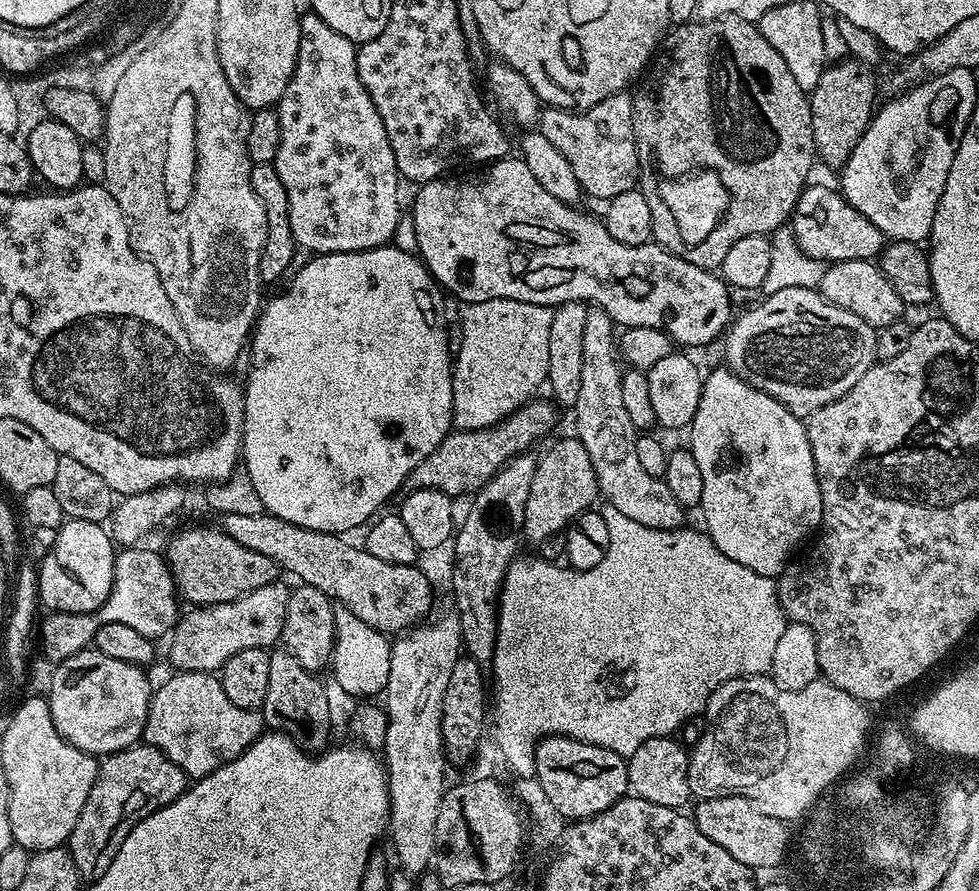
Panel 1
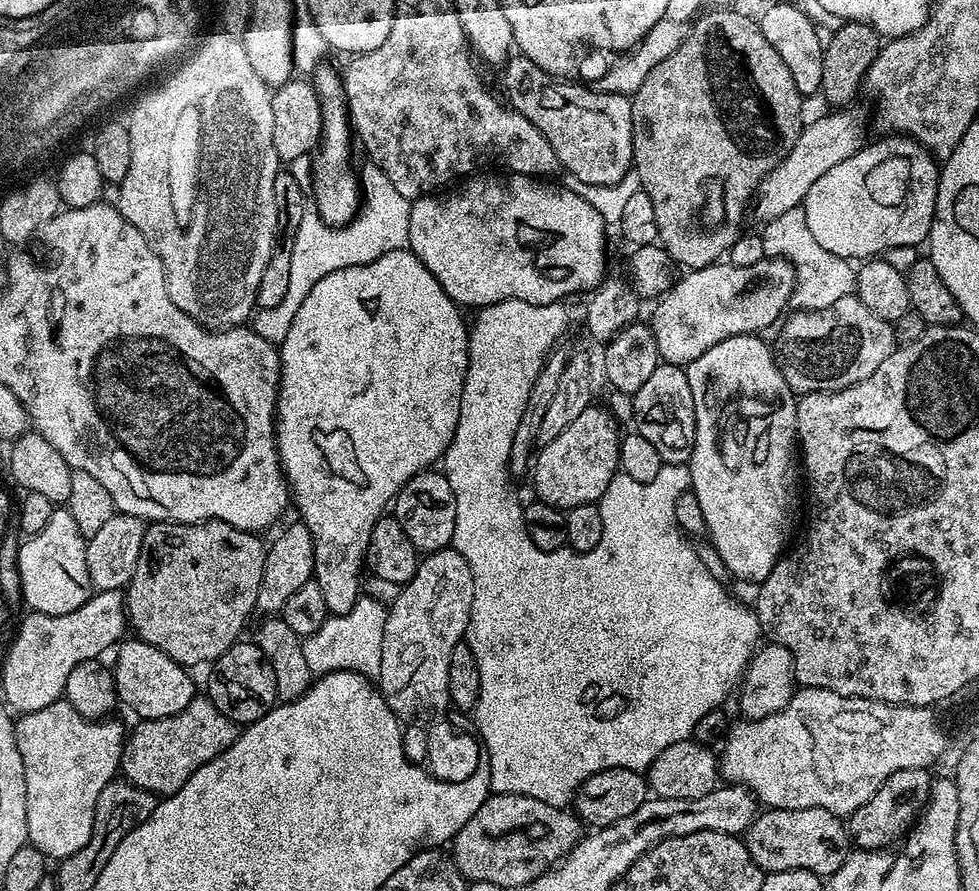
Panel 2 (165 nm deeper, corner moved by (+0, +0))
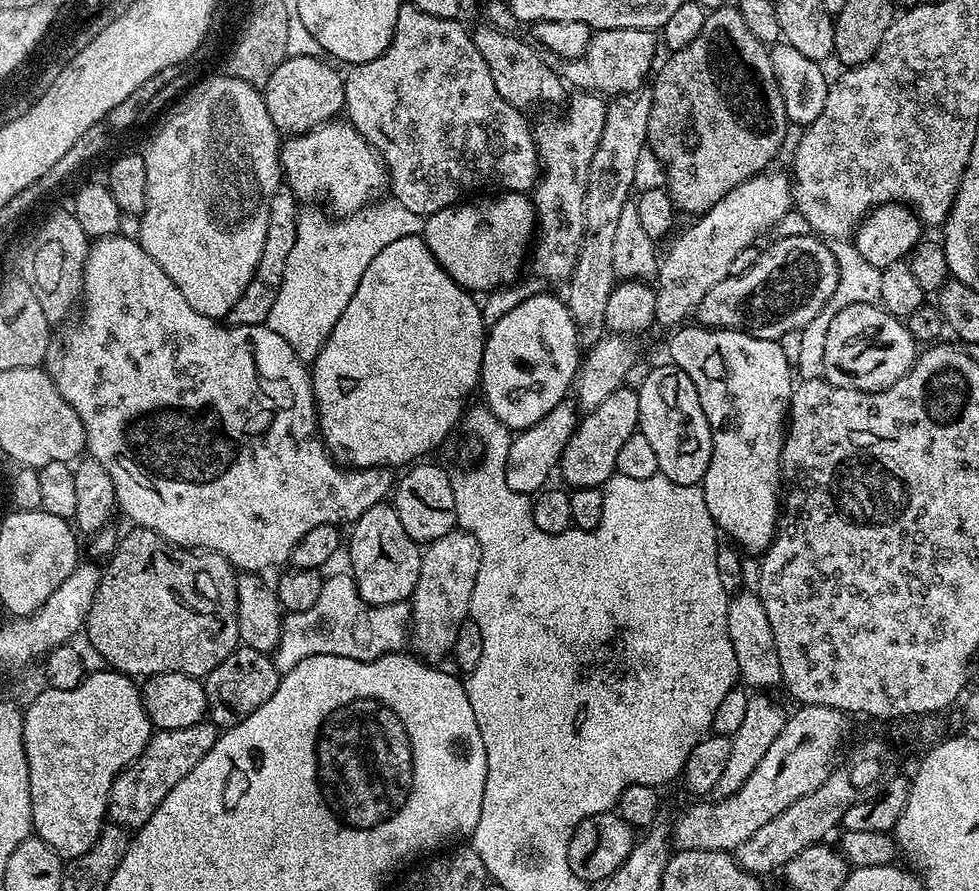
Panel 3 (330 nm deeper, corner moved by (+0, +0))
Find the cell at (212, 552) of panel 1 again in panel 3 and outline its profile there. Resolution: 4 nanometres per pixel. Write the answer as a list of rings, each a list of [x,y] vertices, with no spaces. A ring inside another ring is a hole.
[[[139,526],[129,527],[129,532],[119,537],[116,542],[116,549],[111,556],[107,557],[100,573],[98,590],[94,594],[94,602],[90,602],[88,616],[84,619],[83,631],[88,632],[88,640],[92,643],[92,648],[105,660],[109,669],[123,672],[126,676],[133,678],[147,678],[157,676],[163,672],[177,672],[203,678],[222,662],[222,658],[230,655],[240,644],[238,634],[238,614],[236,613],[236,577],[237,569],[232,567],[231,562],[222,558],[217,552],[205,552],[203,550],[193,550],[191,548],[181,548],[179,544],[171,544],[164,536],[159,536],[157,532],[151,532],[148,528]]]

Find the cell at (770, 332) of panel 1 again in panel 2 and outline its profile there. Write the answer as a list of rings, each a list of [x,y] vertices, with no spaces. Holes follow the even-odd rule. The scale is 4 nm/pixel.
[[[854,294],[840,298],[829,308],[796,310],[791,315],[779,325],[780,337],[777,338],[776,344],[774,343],[774,355],[782,378],[786,378],[786,382],[796,394],[837,392],[846,386],[854,386],[862,382],[862,378],[870,378],[870,374],[874,374],[874,370],[878,370],[878,366],[882,366],[882,362],[890,358],[893,348],[897,347],[893,325],[878,318],[874,310],[866,310],[866,306]]]

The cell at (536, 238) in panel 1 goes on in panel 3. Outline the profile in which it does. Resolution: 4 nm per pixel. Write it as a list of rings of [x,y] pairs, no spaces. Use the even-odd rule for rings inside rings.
[[[504,190],[496,195],[500,196],[469,204],[457,202],[424,221],[422,235],[436,261],[454,282],[473,294],[487,294],[517,283],[516,275],[523,264],[525,267],[538,228],[536,206],[525,193]]]

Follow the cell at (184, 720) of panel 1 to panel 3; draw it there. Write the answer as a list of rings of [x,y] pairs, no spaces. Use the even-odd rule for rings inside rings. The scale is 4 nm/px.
[[[201,722],[194,726],[182,726],[182,730],[166,730],[165,728],[153,731],[148,745],[138,754],[138,758],[128,767],[117,774],[108,795],[107,819],[113,824],[120,824],[123,828],[135,830],[143,826],[158,810],[162,798],[210,754],[210,746],[214,746],[218,729],[211,722]]]

